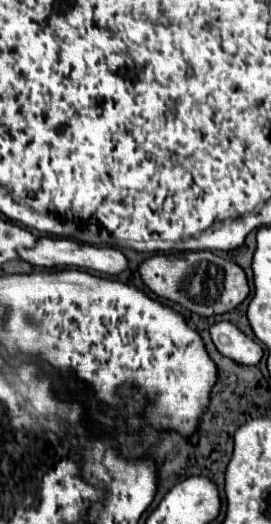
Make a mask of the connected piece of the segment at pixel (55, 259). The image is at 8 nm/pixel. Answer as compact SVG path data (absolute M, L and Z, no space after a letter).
M41 237L33 249L21 249L21 259L41 267L77 267L107 275L119 275L127 269L127 257L113 247L95 247L73 239Z

